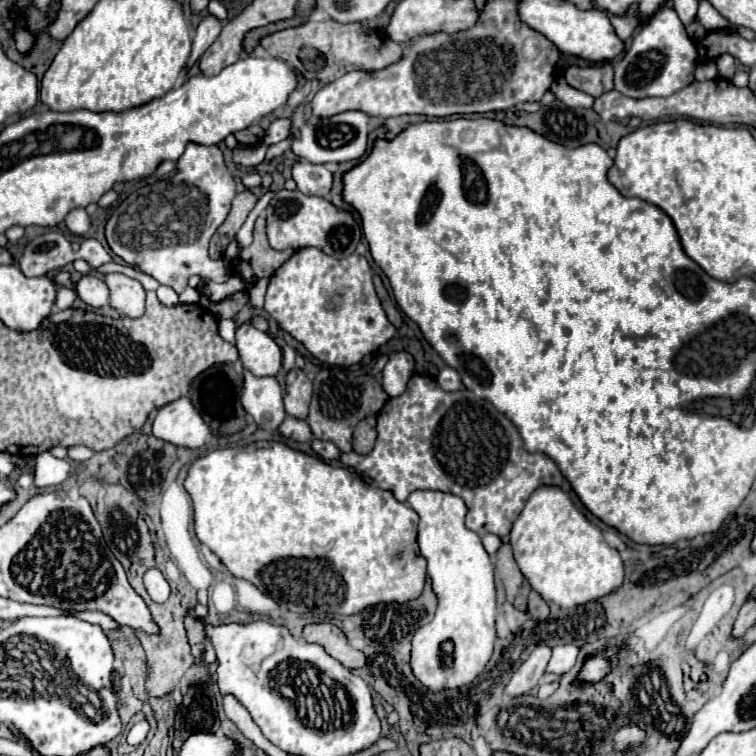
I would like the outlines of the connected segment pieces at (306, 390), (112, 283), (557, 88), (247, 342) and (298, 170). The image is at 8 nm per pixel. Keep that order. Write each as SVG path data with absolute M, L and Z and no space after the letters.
M293 369L293 371L287 373L285 391L287 391L285 393L285 411L287 411L287 415L305 421L307 413L309 413L313 385L301 369Z
M123 273L105 275L105 283L111 291L109 303L123 317L141 317L145 313L145 289L137 279Z
M563 77L557 79L557 81L551 85L551 91L553 91L555 97L557 97L561 103L565 103L567 107L585 107L585 109L591 109L593 103L595 103L595 99L593 99L591 95L569 87Z
M245 321L237 329L237 349L243 367L253 375L263 377L279 373L283 361L281 347L267 331L255 329L251 321Z
M297 161L293 165L293 181L297 189L305 195L327 197L331 189L331 171L325 165L315 165L309 161Z

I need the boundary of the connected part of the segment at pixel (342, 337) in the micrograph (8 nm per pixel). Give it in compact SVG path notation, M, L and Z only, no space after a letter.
M315 247L297 249L291 259L271 275L265 311L285 333L303 343L315 359L335 367L359 363L395 335L375 295L371 267L367 259L359 255L337 261Z

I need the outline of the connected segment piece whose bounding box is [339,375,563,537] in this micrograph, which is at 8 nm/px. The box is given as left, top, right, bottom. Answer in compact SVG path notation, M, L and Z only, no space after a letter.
M413 375L405 393L383 405L377 415L377 443L369 455L363 457L349 451L341 453L339 461L345 467L371 477L377 487L393 491L399 501L407 501L409 493L415 489L437 489L463 497L469 509L465 525L481 537L487 533L507 537L523 511L527 497L539 485L561 485L563 481L557 463L543 453L529 453L511 419L503 417L491 403L475 397L469 389L447 393L427 375Z

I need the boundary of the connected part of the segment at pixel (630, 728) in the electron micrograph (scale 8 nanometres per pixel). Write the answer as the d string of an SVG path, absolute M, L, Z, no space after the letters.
M627 725L627 727L621 727L617 733L615 733L615 747L617 749L625 749L625 747L631 747L631 745L637 745L641 743L645 737L645 733L635 727L635 725Z

